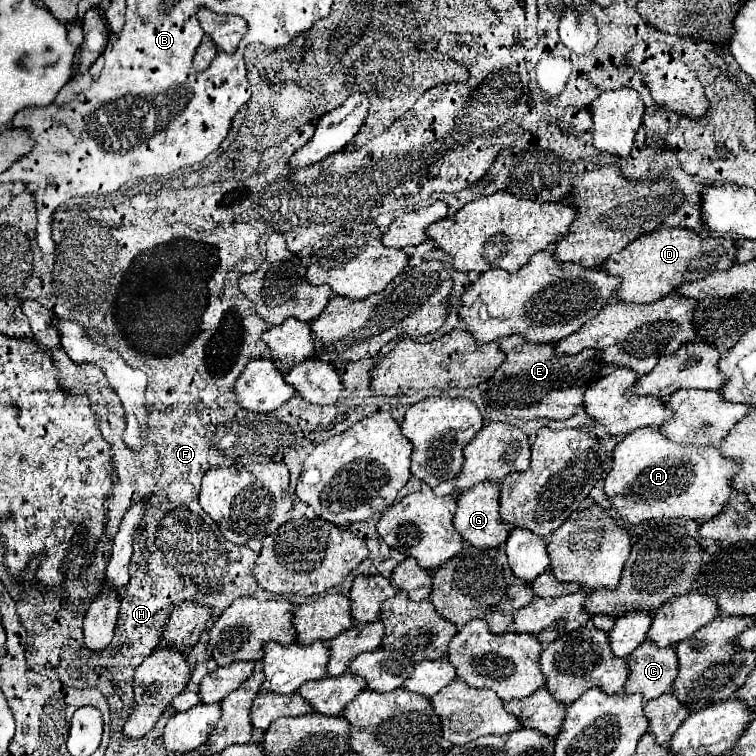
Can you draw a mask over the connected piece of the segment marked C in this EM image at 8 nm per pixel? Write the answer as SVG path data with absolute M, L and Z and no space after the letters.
M647 640L635 648L635 652L627 658L627 664L631 674L625 684L625 692L641 692L645 700L653 700L671 690L675 674L679 674L675 648L659 648L655 646L655 642Z

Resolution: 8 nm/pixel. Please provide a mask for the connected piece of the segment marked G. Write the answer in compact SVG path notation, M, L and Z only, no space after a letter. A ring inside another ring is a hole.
M481 482L457 496L459 508L455 512L455 528L467 544L477 548L499 548L505 544L511 526L499 522L499 486L501 482Z

